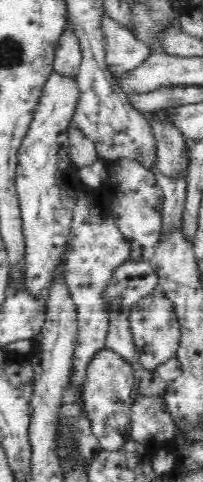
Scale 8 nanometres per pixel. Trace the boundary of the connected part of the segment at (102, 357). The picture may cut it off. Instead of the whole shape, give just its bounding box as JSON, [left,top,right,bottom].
[82,347,135,450]

